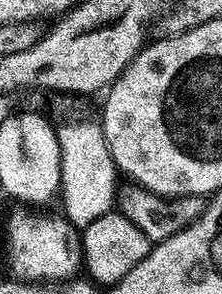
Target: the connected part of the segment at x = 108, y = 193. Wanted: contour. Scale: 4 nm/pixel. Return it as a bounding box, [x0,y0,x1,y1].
[59,146,121,231]

